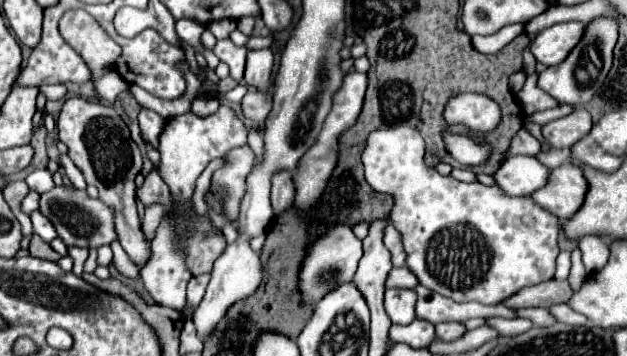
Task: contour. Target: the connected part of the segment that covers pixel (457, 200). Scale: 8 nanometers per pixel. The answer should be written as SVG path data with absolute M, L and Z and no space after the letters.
M398 124L398 126L392 126L392 128L384 128L384 130L374 130L366 140L366 148L362 152L362 164L364 164L364 172L366 172L366 182L372 186L372 190L376 190L380 194L390 194L394 198L390 222L402 234L402 242L404 242L404 250L406 250L406 266L418 276L422 286L426 286L426 288L430 288L430 290L434 290L434 292L438 292L446 298L452 298L456 302L476 300L476 302L482 302L482 304L500 304L526 286L534 286L534 284L540 284L540 282L554 278L556 256L560 252L560 248L558 248L558 234L560 234L558 218L554 218L554 214L550 214L542 206L536 206L536 202L532 198L514 198L514 196L508 196L498 186L484 186L480 182L466 184L466 182L458 182L452 176L438 174L436 168L430 168L430 166L424 164L424 138L416 128L406 126L406 124Z

